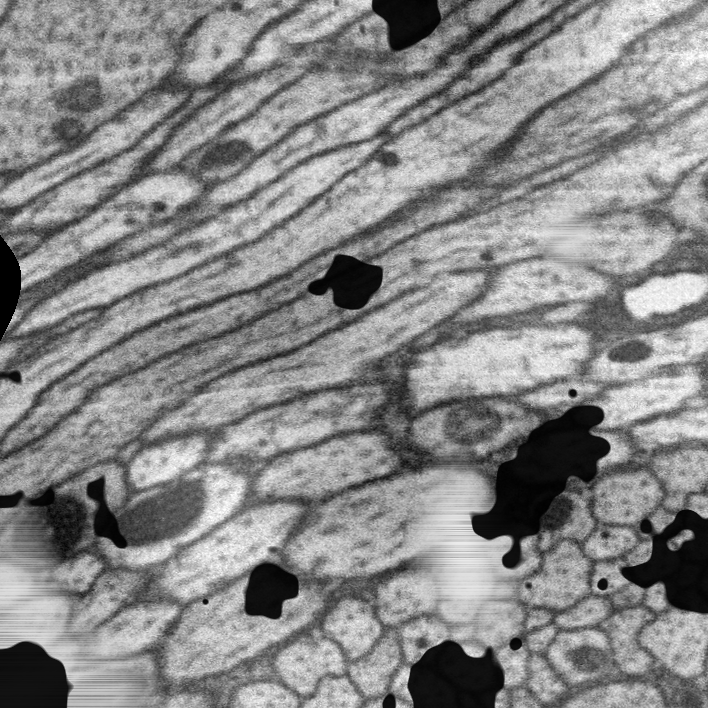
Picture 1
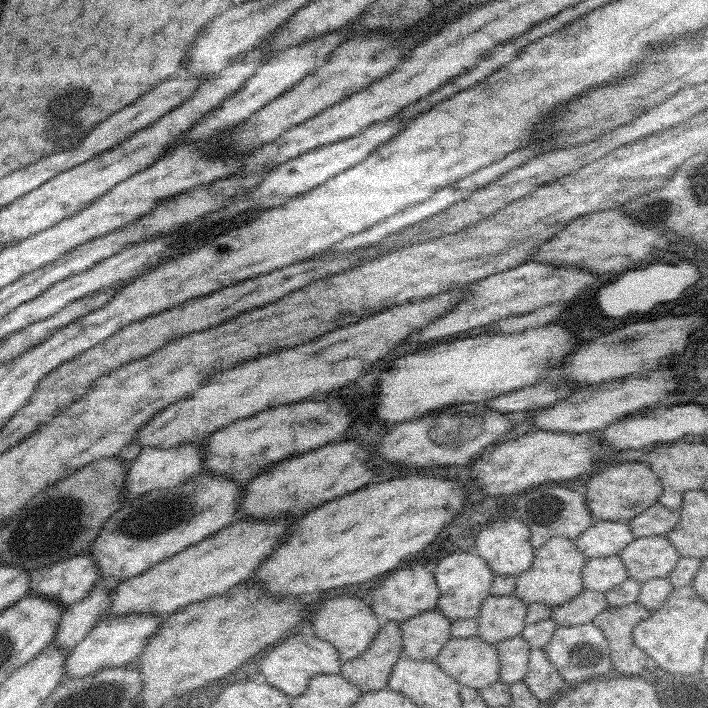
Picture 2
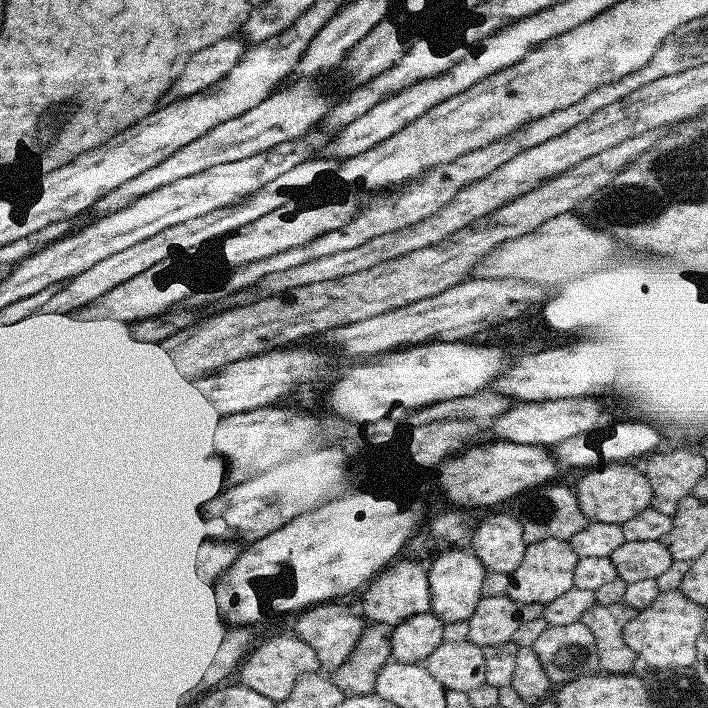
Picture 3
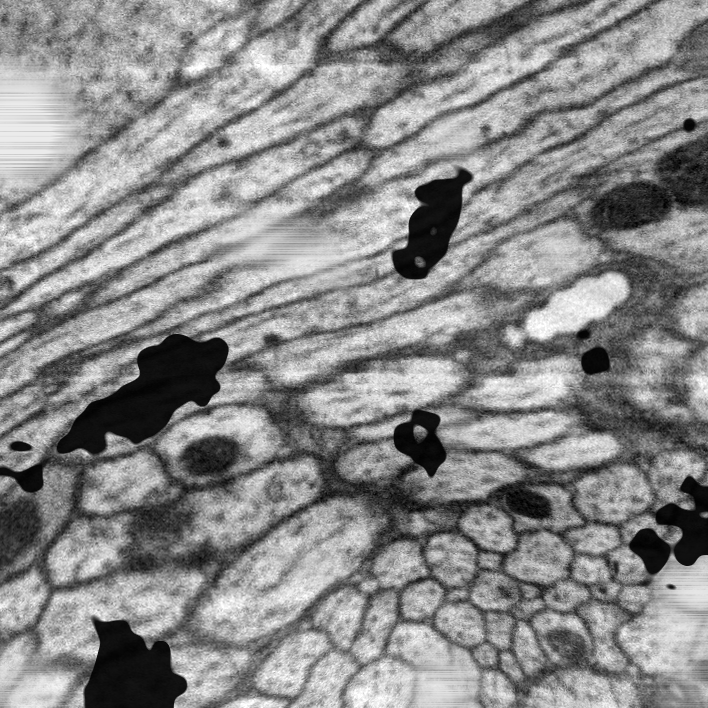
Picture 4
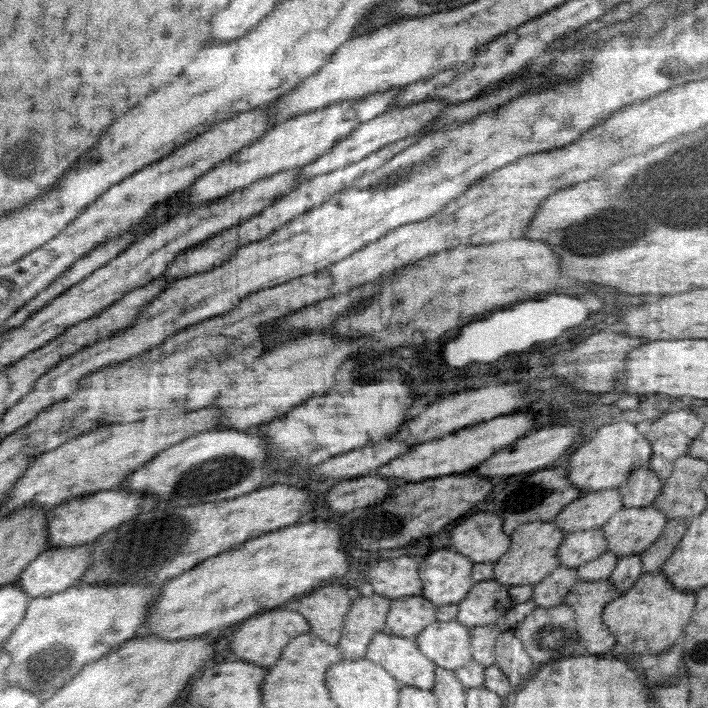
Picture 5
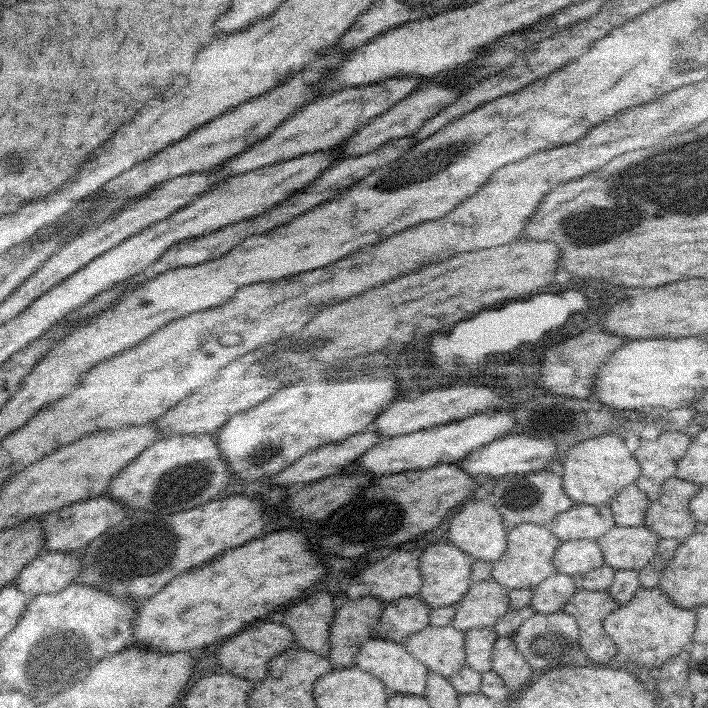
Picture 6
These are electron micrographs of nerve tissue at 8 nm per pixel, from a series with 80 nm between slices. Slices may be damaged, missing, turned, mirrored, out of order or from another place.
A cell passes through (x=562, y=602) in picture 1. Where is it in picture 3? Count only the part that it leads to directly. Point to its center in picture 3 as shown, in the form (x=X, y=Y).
(x=547, y=570)

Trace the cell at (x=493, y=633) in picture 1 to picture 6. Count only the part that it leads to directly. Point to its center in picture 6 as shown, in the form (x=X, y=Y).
(x=486, y=602)

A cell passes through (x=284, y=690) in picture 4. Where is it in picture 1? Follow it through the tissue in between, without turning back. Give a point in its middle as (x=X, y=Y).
(x=302, y=665)

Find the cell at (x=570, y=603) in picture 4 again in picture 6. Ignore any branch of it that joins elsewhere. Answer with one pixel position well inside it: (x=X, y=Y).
(x=549, y=597)

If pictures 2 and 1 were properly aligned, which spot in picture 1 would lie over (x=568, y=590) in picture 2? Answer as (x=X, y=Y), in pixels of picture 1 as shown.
(x=568, y=591)

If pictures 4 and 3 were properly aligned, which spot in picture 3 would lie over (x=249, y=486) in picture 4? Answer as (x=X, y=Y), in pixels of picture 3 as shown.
(x=246, y=495)

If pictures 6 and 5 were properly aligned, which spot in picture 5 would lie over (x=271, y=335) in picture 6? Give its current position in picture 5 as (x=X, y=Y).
(x=281, y=342)

